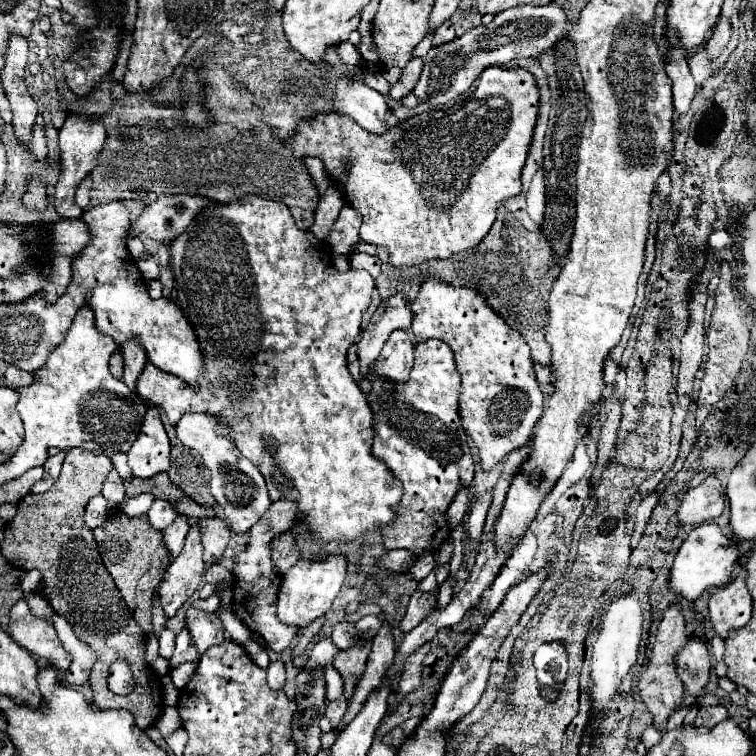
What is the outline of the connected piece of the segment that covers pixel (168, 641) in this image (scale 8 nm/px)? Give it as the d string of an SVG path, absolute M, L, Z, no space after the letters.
M162 631L158 643L160 643L160 657L164 659L170 659L172 653L174 653L174 641L176 641L176 635L172 631Z

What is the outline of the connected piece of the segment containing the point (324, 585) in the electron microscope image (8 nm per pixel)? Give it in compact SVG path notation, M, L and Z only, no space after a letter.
M332 555L326 557L324 561L308 561L308 559L300 559L284 577L280 583L280 591L278 591L278 619L290 627L296 627L298 631L302 631L304 627L308 627L308 623L312 623L314 619L322 617L334 597L338 595L342 581L344 581L344 573L346 573L346 559Z

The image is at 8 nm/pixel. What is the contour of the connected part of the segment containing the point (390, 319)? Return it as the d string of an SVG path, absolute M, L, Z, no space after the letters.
M402 291L390 295L388 299L384 299L378 305L366 331L362 331L362 335L358 339L360 371L364 377L368 375L370 365L378 359L388 335L396 329L410 329L412 319L414 319L412 303Z

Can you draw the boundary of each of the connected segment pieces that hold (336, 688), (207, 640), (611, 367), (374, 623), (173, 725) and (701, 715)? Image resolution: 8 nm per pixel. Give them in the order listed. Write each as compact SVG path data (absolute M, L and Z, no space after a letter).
M326 667L326 699L334 701L344 693L344 679L334 667Z
M188 609L184 617L184 625L192 637L192 645L202 655L206 649L220 645L224 641L224 627L222 621L214 613Z
M606 359L606 375L604 375L604 381L606 381L606 385L614 385L616 383L616 377L618 377L618 373L622 371L620 369L620 365L618 363L614 363L612 359Z
M367 615L360 619L356 624L358 635L365 639L372 639L379 631L382 625L382 620L378 619L376 615Z
M164 707L158 721L156 721L156 729L160 731L160 735L166 739L170 737L178 727L180 727L180 717L178 717L178 709L176 707Z
M708 705L708 707L700 707L694 725L698 725L698 727L714 727L724 719L728 719L728 709L724 705Z

